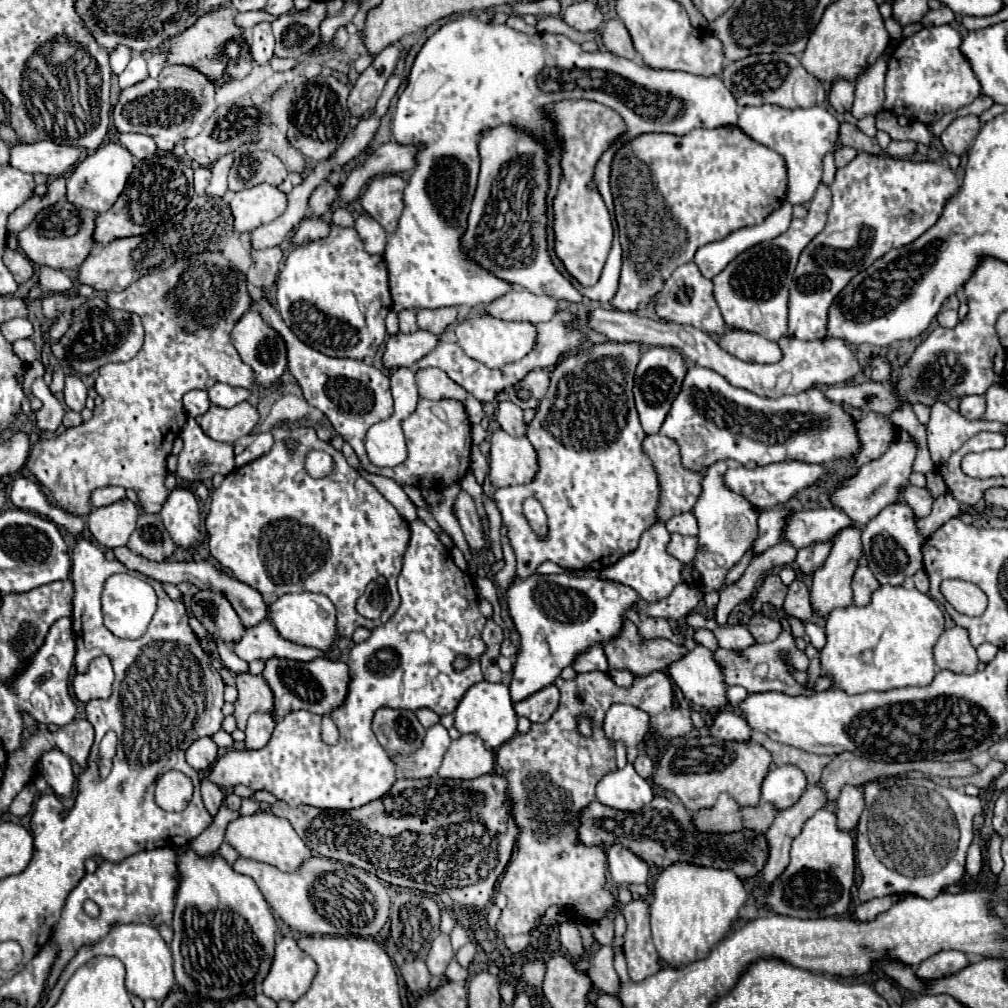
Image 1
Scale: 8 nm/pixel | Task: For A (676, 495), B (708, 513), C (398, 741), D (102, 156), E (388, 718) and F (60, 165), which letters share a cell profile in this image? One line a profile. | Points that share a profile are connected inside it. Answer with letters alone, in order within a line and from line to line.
A
B
C E
D
F

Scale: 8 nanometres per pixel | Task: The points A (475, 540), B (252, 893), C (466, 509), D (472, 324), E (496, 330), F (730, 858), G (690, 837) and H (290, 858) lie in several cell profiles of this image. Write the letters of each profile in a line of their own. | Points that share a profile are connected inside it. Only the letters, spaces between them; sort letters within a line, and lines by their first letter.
A C
B
D E
F G
H

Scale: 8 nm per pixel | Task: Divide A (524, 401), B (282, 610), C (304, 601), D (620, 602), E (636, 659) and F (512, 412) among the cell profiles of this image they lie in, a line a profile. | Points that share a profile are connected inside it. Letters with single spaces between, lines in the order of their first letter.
A
B C
D
E
F

